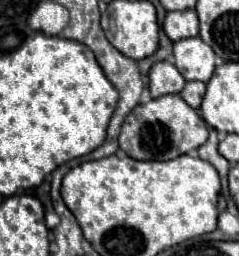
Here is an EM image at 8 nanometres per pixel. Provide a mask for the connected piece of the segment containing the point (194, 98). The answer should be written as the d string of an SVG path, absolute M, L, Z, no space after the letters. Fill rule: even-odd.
M187 82L185 88L181 90L181 98L191 106L191 108L199 108L201 100L205 94L205 84L203 82Z

